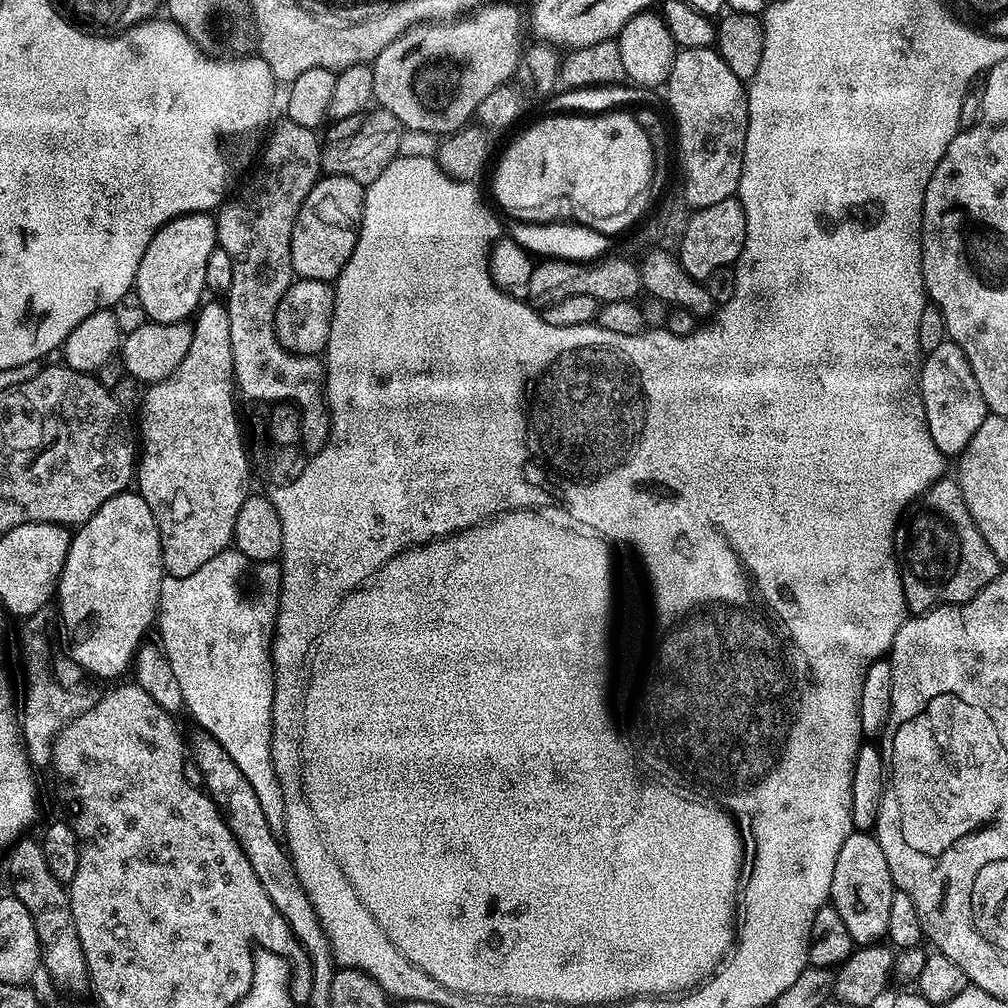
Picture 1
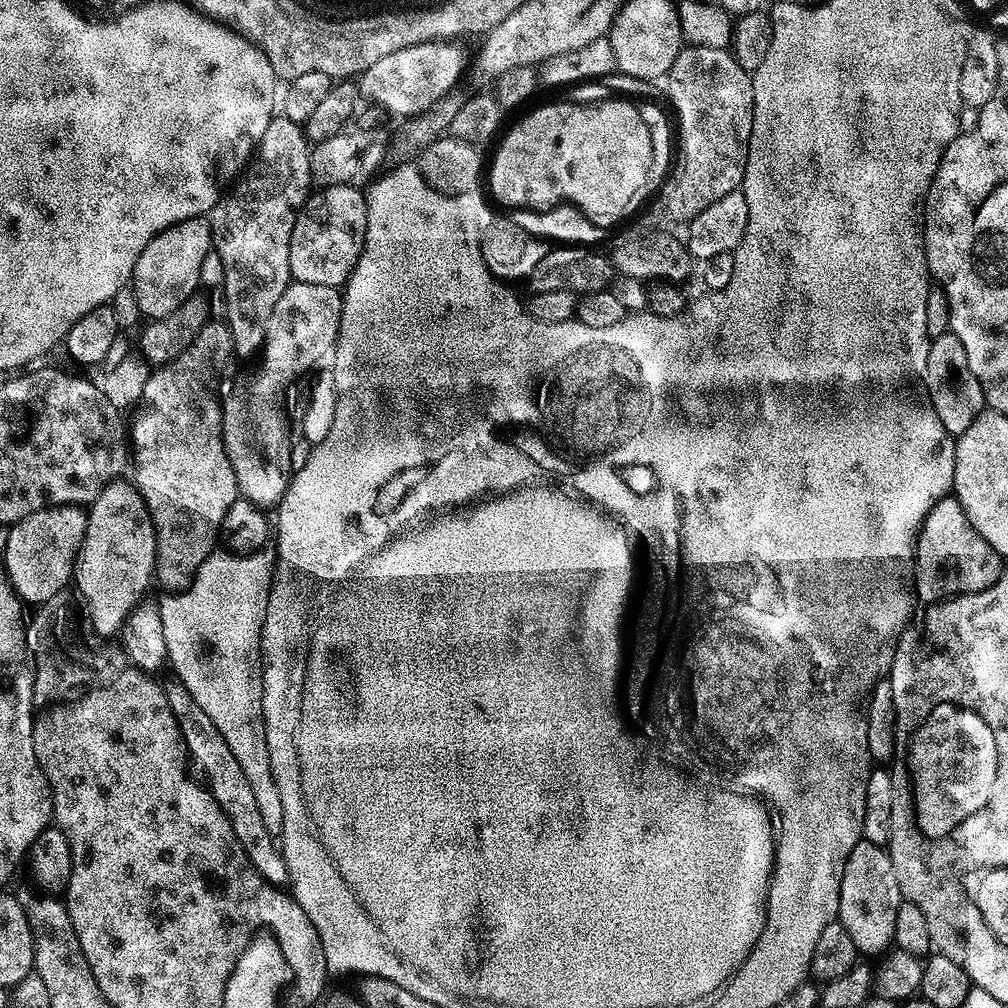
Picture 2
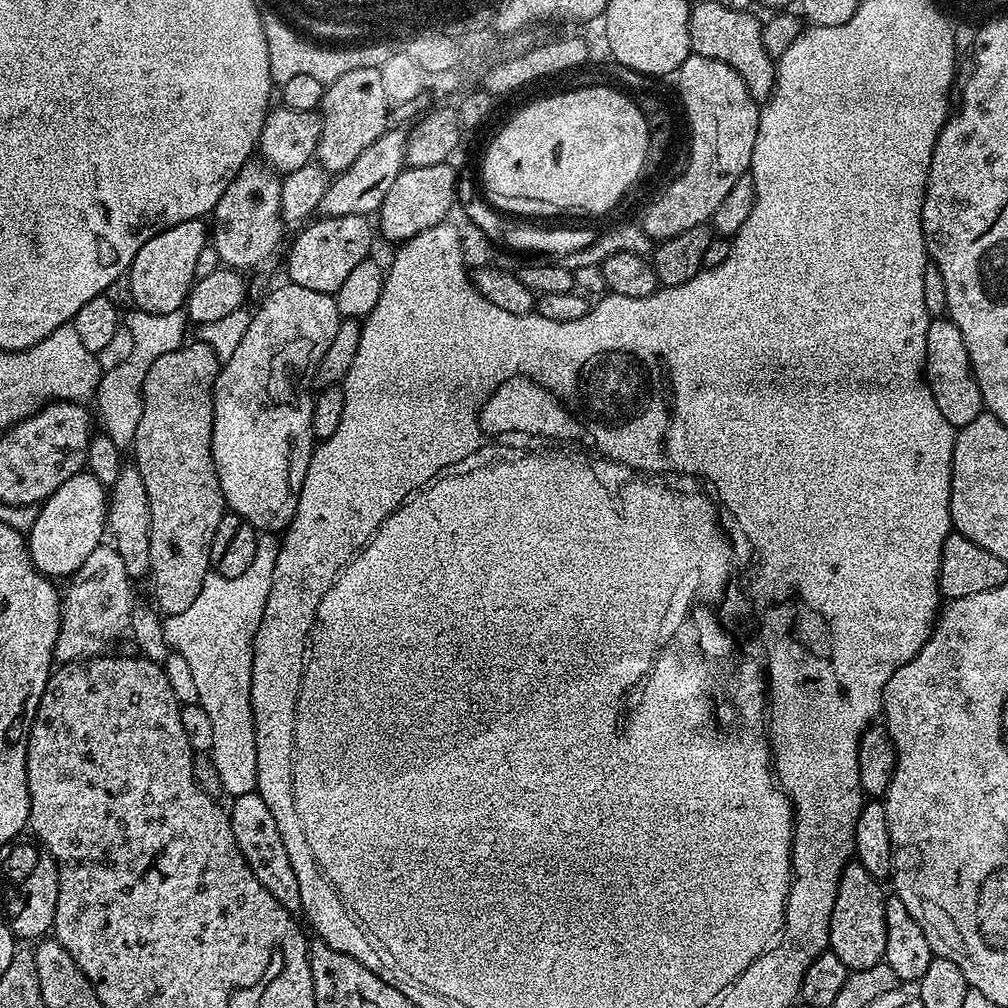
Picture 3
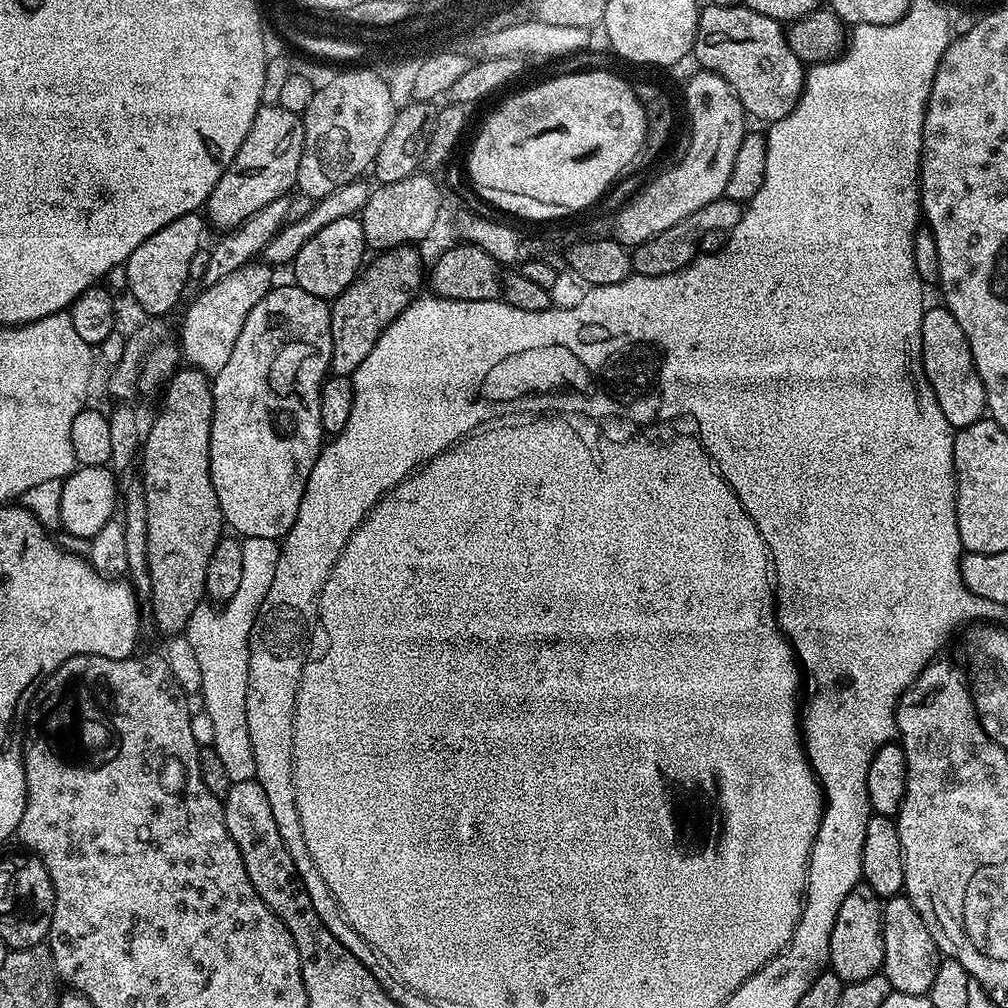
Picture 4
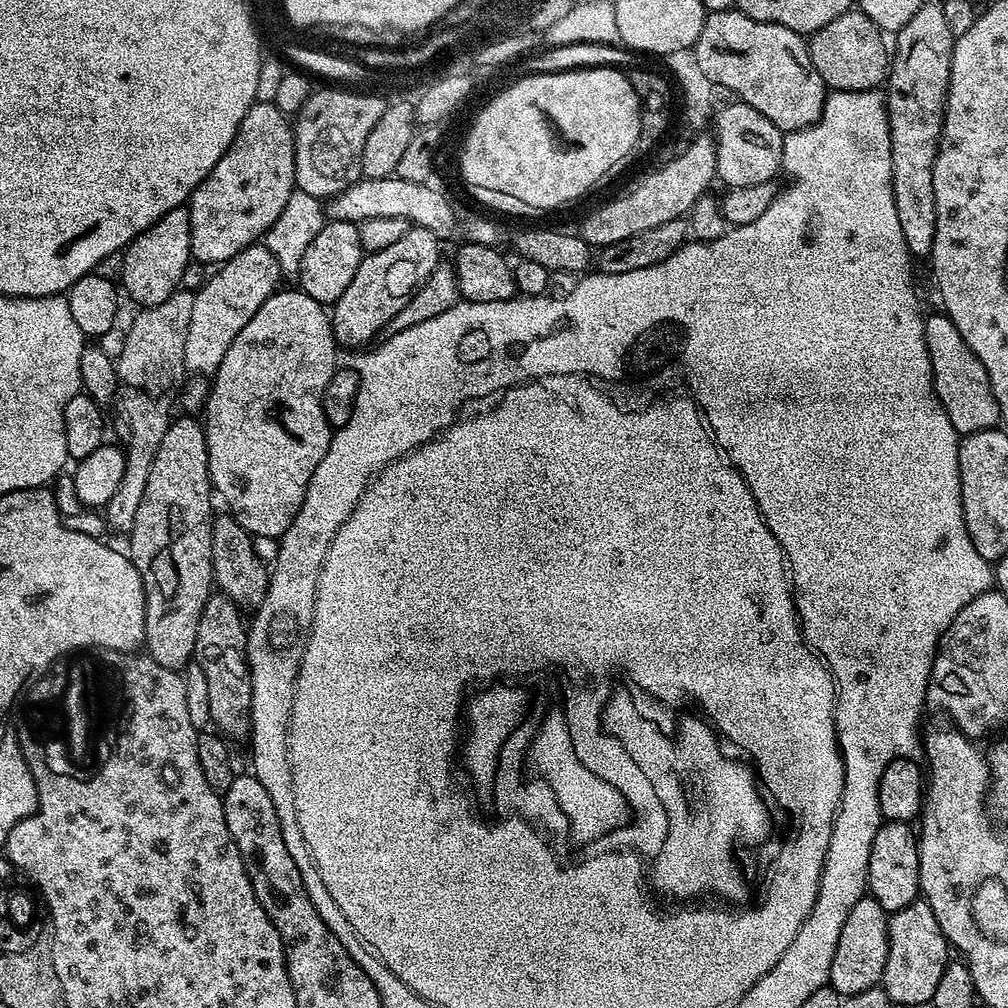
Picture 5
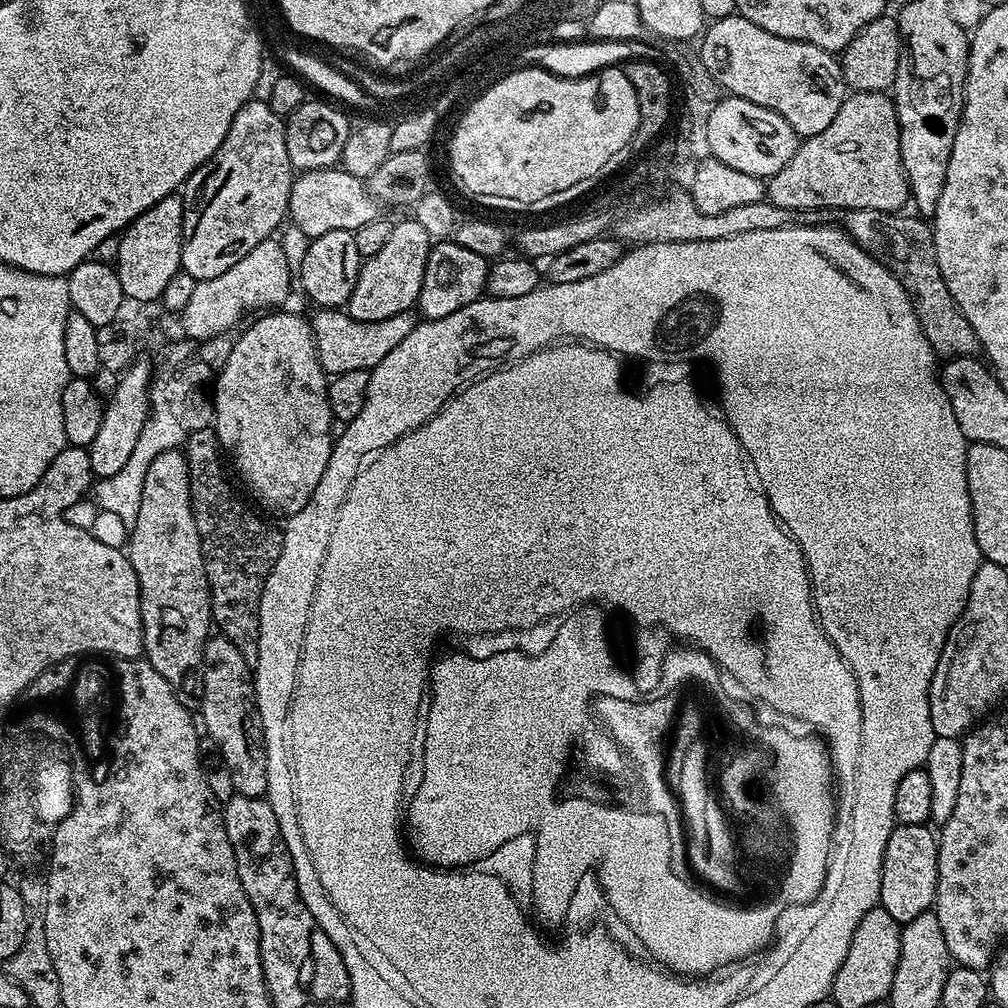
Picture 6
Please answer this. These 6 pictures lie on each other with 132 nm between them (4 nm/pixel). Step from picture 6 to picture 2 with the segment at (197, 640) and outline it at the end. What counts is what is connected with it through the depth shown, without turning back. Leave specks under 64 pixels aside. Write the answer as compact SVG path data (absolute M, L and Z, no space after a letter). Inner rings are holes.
M209 319L206 326L202 326L202 330L198 330L198 338L194 338L194 342L190 342L190 346L186 346L186 350L182 350L182 354L178 354L178 358L174 358L169 364L161 364L149 374L149 381L146 382L146 388L142 392L141 401L136 416L136 421L130 424L130 452L134 457L134 468L136 464L136 476L134 475L134 483L136 489L142 494L142 498L148 507L148 513L152 519L152 525L156 531L156 570L155 579L160 580L160 584L164 587L163 591L168 594L177 594L183 592L184 589L192 585L192 580L196 576L198 566L202 566L202 562L206 562L206 558L211 552L217 551L218 541L220 539L220 527L226 518L226 514L230 510L230 506L238 499L238 489L236 479L234 478L234 466L230 466L230 458L224 449L224 413L222 411L221 401L216 400L216 379L220 376L220 371L228 364L228 359L233 359L232 335L228 329L227 323L223 319Z

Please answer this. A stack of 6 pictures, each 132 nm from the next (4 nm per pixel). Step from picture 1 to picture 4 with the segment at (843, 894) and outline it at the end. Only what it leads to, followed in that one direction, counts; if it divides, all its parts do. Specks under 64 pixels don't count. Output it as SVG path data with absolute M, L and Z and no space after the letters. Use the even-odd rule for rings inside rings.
M858 883L846 894L830 934L828 963L830 971L838 974L845 984L853 984L862 978L877 975L884 967L884 905L882 897L866 883Z

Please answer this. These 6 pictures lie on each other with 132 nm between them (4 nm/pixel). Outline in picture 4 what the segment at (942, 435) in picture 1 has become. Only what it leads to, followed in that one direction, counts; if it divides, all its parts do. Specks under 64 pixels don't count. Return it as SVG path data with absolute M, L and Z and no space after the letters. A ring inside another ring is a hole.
M928 306L924 309L922 362L926 378L934 390L934 398L938 398L938 406L942 406L942 414L946 414L946 422L950 422L953 430L963 430L982 419L988 407L986 390L974 366L970 342L966 342L966 334L962 334L958 318L954 318L948 308Z

